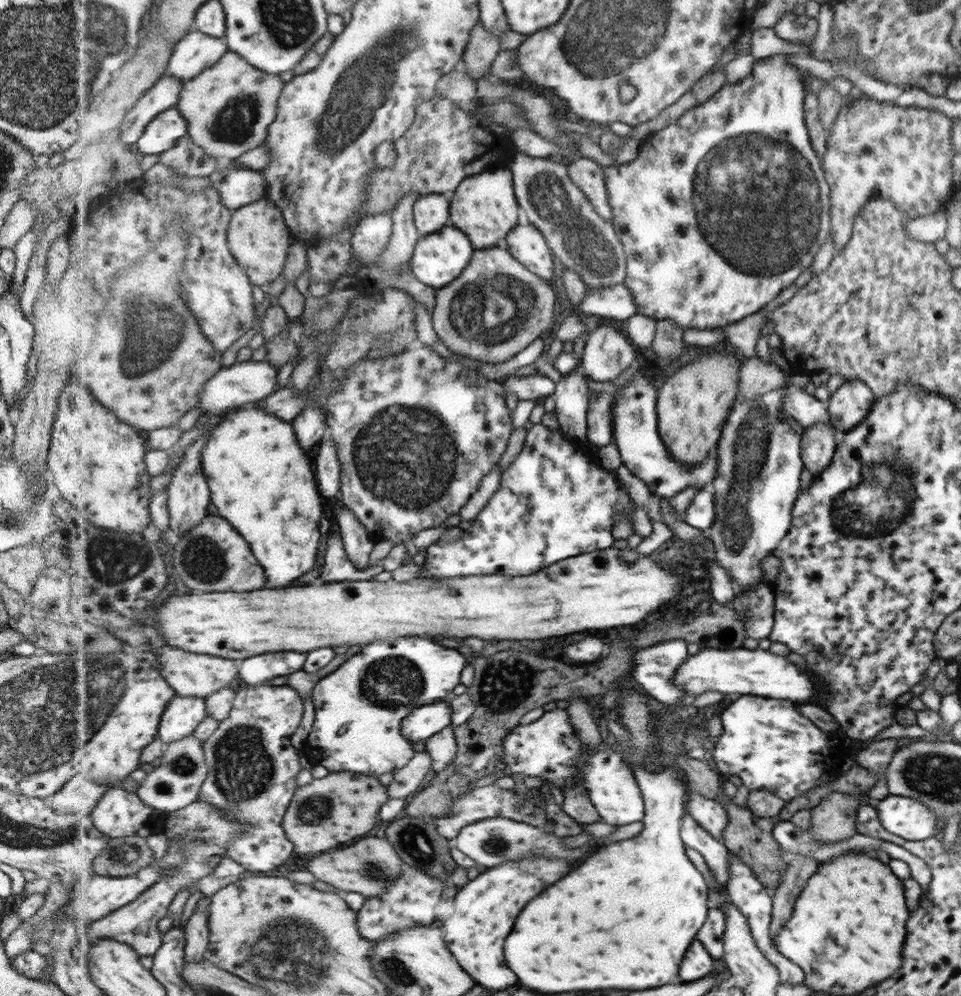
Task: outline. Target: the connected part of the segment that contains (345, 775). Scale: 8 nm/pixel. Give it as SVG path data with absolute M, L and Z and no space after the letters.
M329 772L324 778L317 778L311 784L299 787L296 792L282 825L289 838L297 842L297 852L301 854L325 852L343 842L365 836L375 828L381 806L390 798L387 788L377 776L349 772Z

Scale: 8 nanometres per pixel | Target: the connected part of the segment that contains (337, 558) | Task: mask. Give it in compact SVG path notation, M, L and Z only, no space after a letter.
M341 531L331 532L326 540L327 548L323 557L324 565L320 572L321 582L369 581L384 570L382 564L359 570L345 552L344 536Z

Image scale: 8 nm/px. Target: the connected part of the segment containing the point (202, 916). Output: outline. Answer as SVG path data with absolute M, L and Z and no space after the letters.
M203 896L193 914L183 928L186 932L186 962L205 961L207 949L210 948L209 909L212 897Z

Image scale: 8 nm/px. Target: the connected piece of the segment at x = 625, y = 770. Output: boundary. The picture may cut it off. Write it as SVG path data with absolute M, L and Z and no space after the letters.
M555 708L535 722L516 726L507 735L503 746L504 771L507 773L540 778L558 786L561 792L569 785L584 782L593 806L605 823L618 827L643 822L645 802L632 766L623 762L623 756L615 752L611 744L597 744L595 749L585 747L566 709Z

